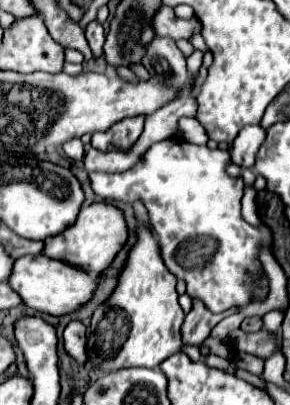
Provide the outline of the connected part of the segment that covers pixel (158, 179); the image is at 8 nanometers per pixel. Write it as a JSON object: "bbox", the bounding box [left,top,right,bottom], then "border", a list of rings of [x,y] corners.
{"bbox":[90,139,270,313],"border":[[[164,139],[152,145],[140,163],[124,173],[90,173],[92,191],[102,199],[116,199],[124,203],[142,201],[148,209],[152,227],[156,231],[160,253],[166,267],[188,285],[190,297],[200,297],[212,313],[222,313],[234,305],[248,305],[250,291],[244,281],[256,277],[262,265],[258,261],[258,247],[270,245],[270,229],[268,227],[252,227],[242,219],[240,199],[244,195],[244,183],[238,177],[230,177],[226,173],[226,163],[230,161],[230,153],[222,149],[208,149],[206,145],[194,145],[178,139]]]}

